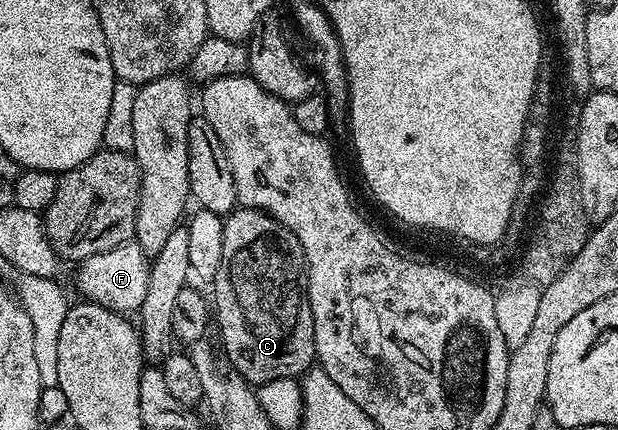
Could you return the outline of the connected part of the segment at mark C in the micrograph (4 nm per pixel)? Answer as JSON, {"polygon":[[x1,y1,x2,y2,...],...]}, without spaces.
{"polygon":[[232,209,223,223,223,254,213,288,213,321,219,324,219,337,234,372,258,387,273,379,298,378,312,368,316,356,313,315,307,294,307,261,297,235,289,227,262,209]]}

